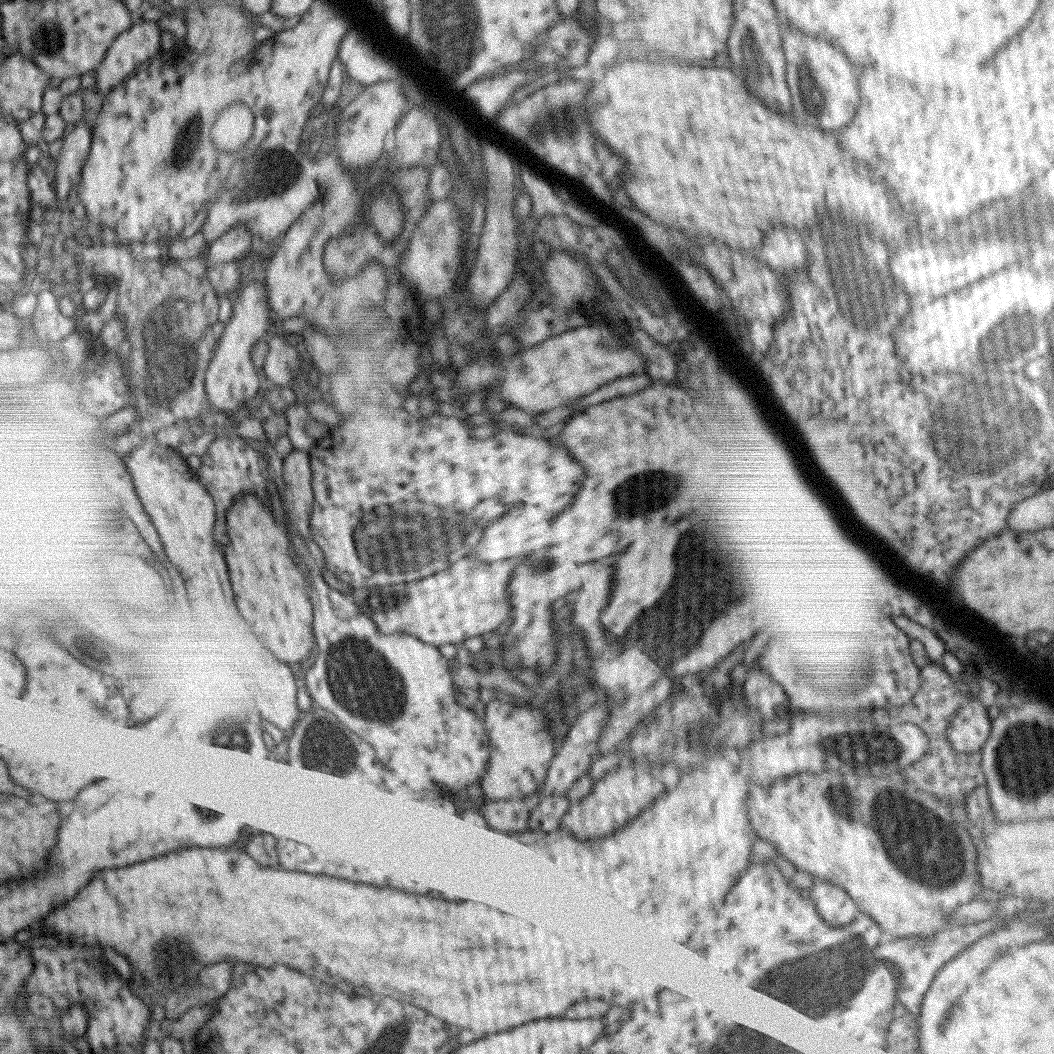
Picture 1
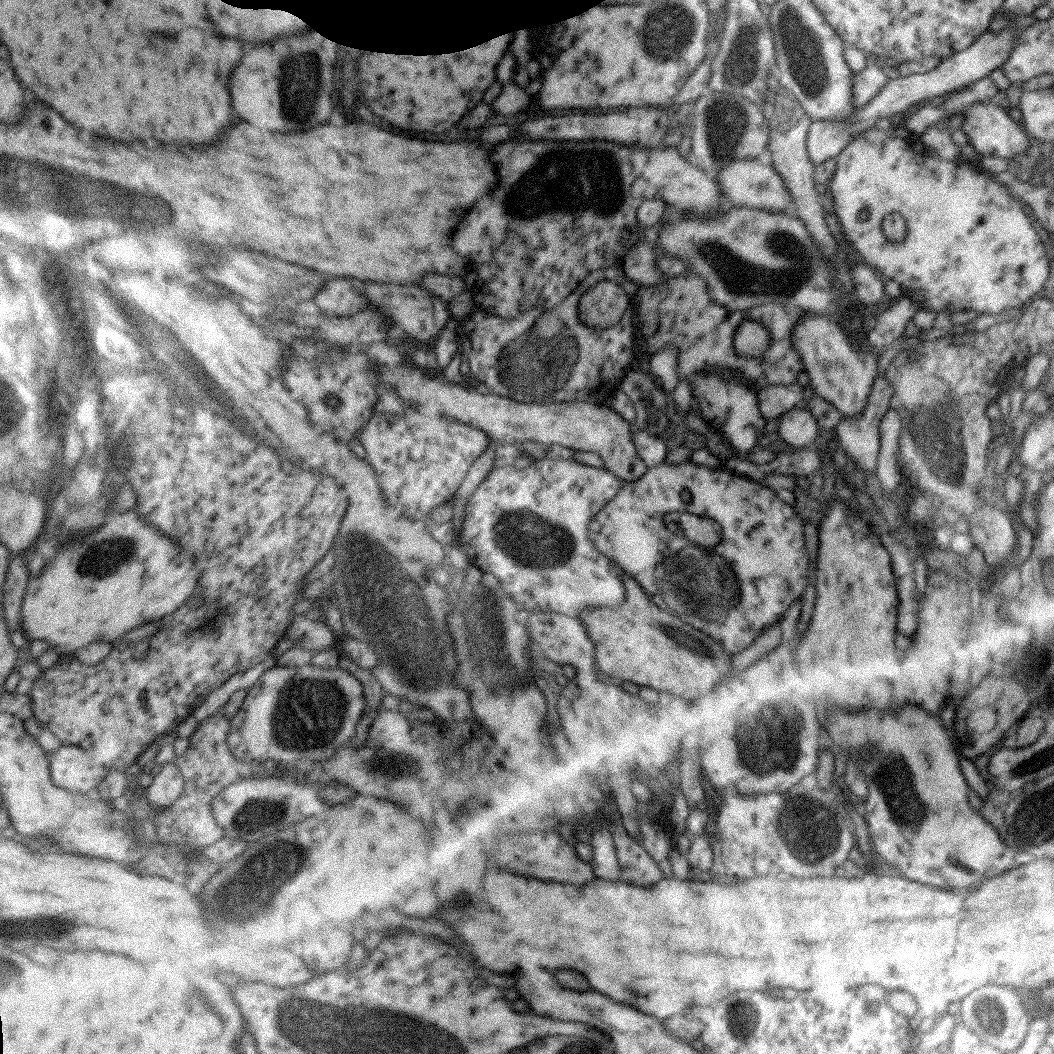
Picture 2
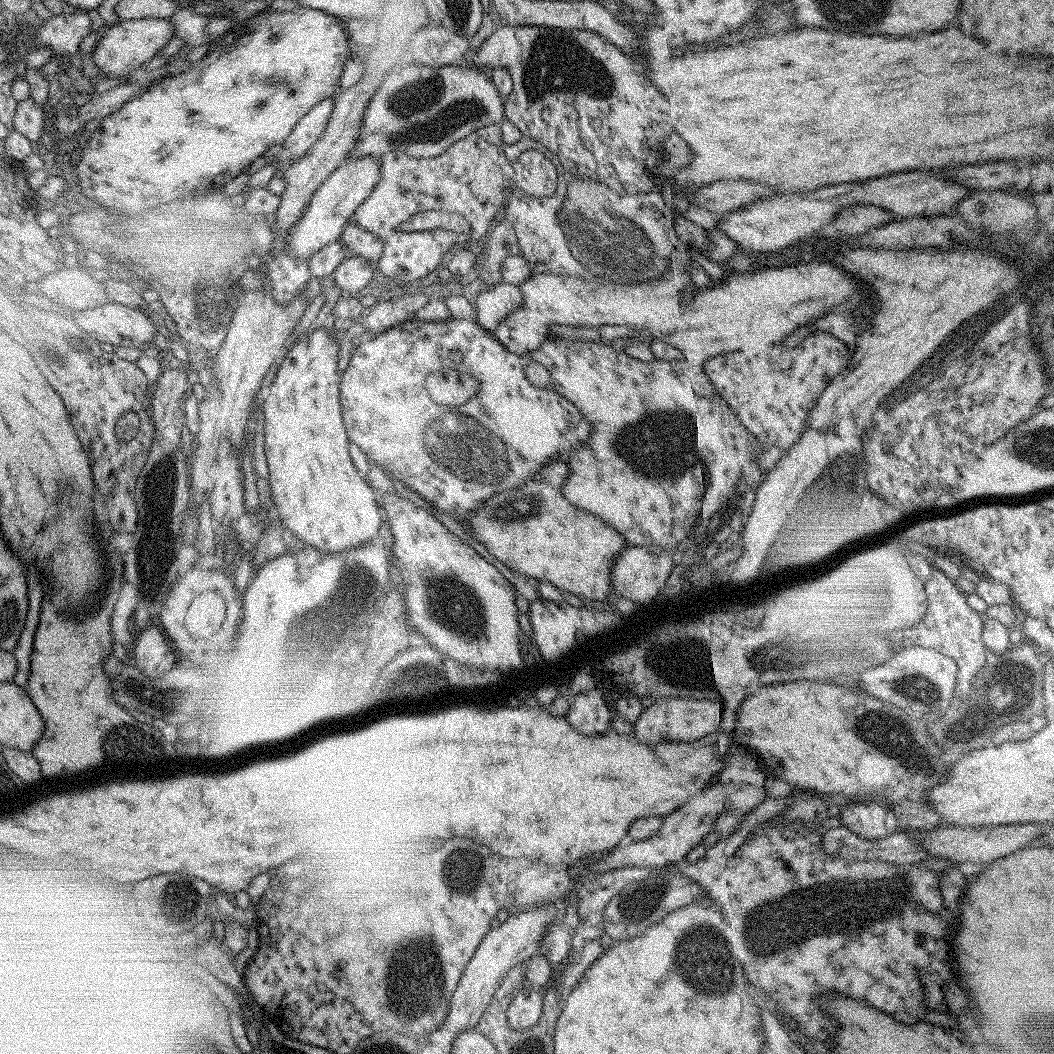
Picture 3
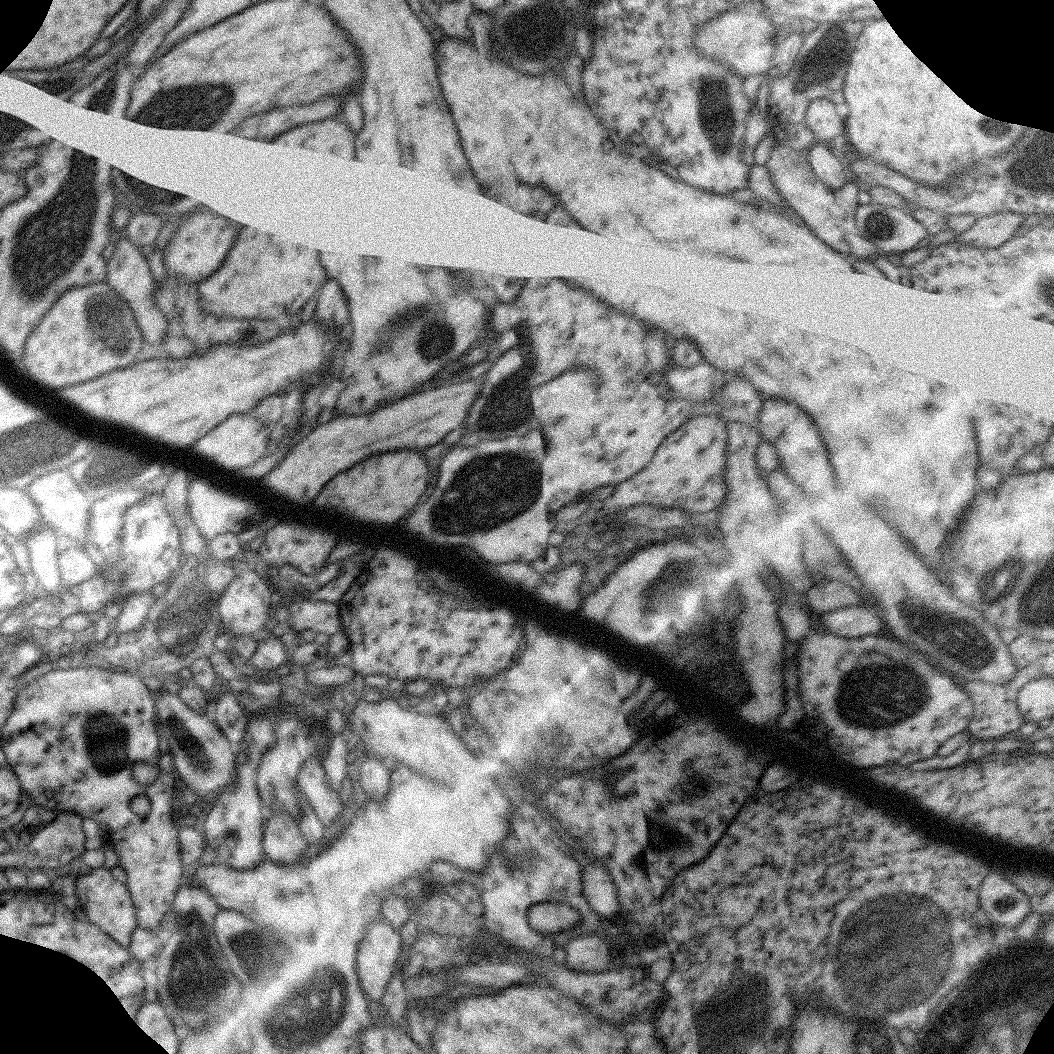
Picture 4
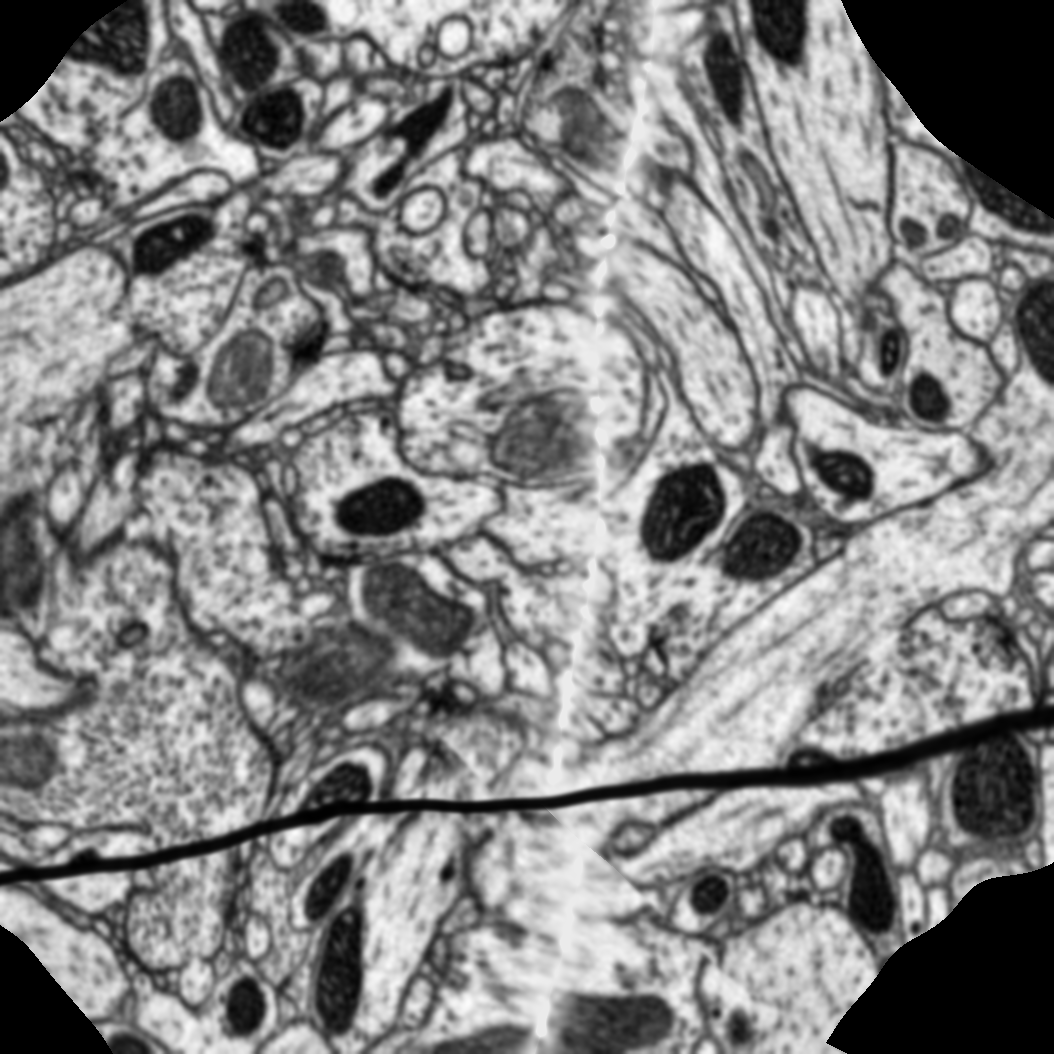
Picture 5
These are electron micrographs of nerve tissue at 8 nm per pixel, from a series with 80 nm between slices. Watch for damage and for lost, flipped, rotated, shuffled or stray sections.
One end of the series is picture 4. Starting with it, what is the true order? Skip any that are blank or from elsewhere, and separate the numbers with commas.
4, 1, 5, 2, 3

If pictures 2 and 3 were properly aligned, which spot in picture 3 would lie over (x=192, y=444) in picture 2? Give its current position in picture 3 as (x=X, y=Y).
(x=1010, y=357)

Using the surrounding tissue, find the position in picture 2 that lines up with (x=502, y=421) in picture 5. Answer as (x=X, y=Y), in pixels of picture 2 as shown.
(x=674, y=544)

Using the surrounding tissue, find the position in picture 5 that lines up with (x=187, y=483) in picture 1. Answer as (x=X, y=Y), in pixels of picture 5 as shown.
(x=674, y=222)

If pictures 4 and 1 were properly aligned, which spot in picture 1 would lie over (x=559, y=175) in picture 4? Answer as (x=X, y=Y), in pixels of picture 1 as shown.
(x=271, y=892)

